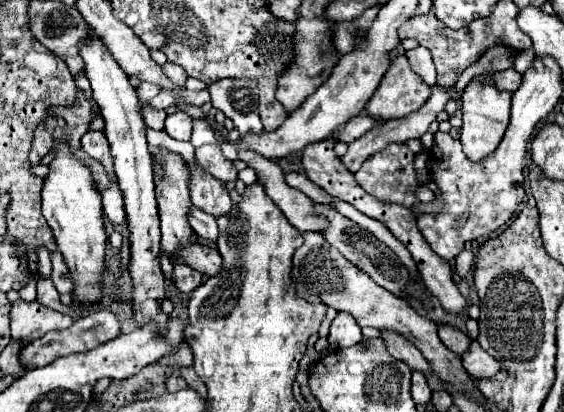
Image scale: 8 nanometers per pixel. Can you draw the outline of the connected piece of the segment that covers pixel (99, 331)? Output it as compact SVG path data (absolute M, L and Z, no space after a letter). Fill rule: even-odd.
M97 310L89 316L83 316L77 322L73 322L71 328L61 330L61 332L49 332L43 338L25 346L23 352L21 352L21 362L25 362L25 366L27 366L25 372L27 372L27 370L37 368L37 366L47 366L61 356L69 356L69 354L75 354L75 352L89 352L89 350L97 348L99 344L105 344L105 342L113 340L117 334L119 334L117 316L111 310Z

